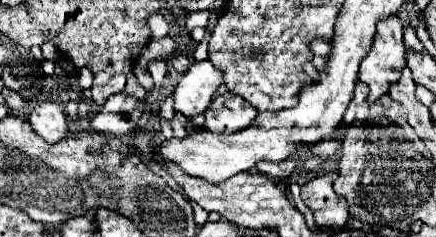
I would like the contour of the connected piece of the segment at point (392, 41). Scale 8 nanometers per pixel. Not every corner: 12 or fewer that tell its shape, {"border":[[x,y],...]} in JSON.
{"border":[[377,22],[359,80],[369,102],[383,96],[405,68],[403,24]]}

